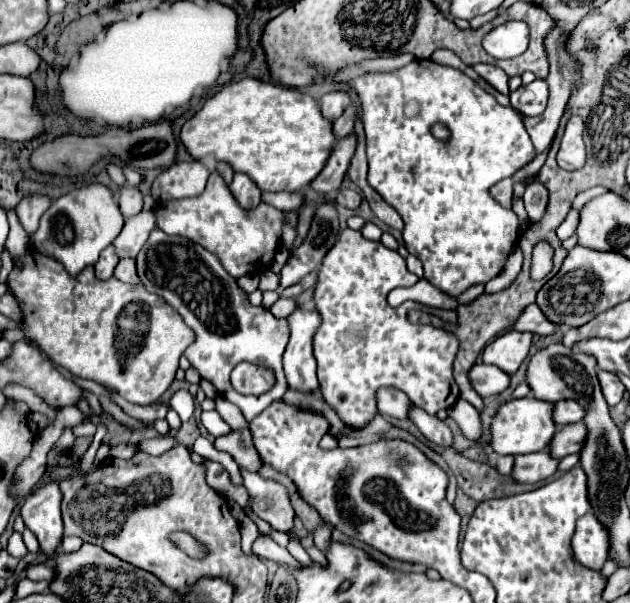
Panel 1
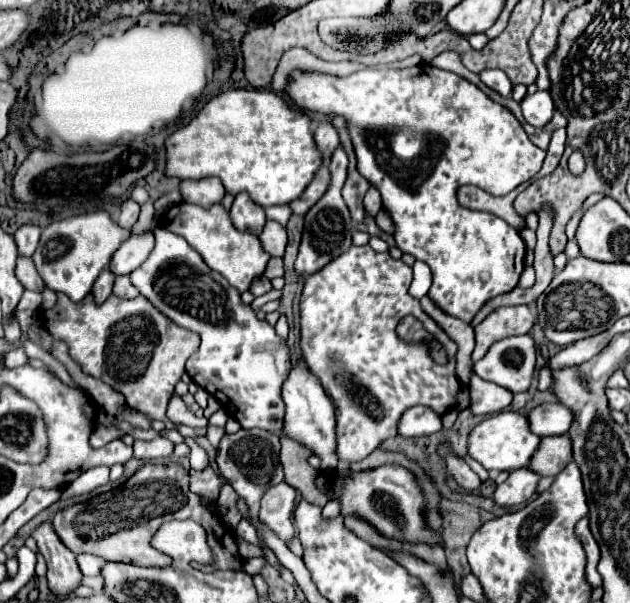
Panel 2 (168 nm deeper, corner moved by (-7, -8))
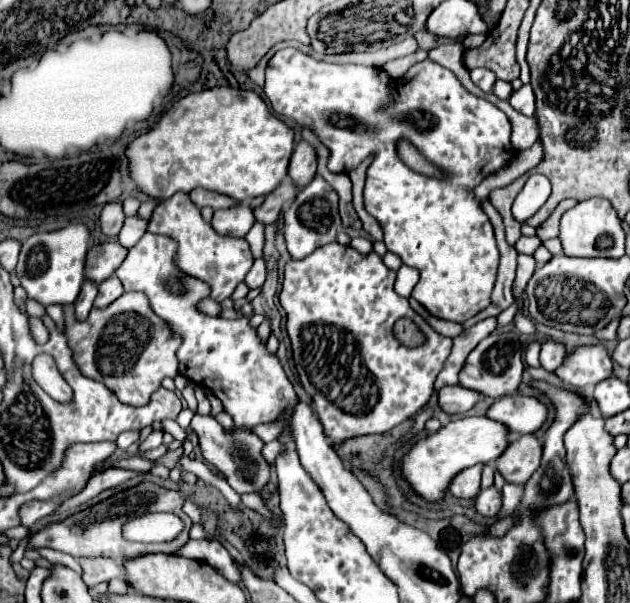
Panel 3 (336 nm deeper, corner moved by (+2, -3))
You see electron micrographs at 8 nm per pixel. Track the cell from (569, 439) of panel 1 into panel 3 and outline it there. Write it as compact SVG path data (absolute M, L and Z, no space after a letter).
M522 435L496 461L496 469L508 483L526 483L542 461L542 445L534 435Z

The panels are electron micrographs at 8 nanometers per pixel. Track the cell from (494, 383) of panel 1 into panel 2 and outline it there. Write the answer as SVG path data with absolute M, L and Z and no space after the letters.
M471 374L469 380L469 410L477 416L487 416L505 410L513 400L513 394L509 390L499 388L493 382L477 378L477 374Z

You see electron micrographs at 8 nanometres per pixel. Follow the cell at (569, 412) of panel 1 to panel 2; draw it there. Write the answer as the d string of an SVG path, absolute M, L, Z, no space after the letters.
M555 402L555 404L541 404L535 406L533 410L525 412L527 414L527 422L531 426L533 434L543 436L559 436L565 434L571 426L573 414L569 408L565 408L563 404Z

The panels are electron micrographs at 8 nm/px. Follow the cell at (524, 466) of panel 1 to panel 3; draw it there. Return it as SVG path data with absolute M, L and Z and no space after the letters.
M492 485L488 489L482 489L480 495L476 497L476 509L486 515L486 517L494 517L502 507L502 493Z

